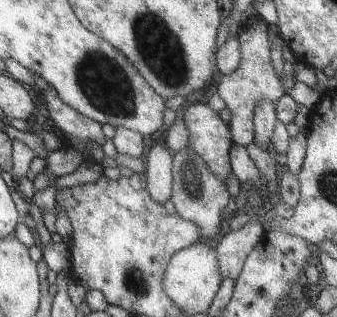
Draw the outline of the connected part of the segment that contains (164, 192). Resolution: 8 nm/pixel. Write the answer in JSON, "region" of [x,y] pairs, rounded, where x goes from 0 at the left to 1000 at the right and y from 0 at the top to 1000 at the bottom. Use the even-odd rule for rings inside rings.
{"region":[[[463,454],[436,489],[433,584],[445,621],[487,647],[510,615],[510,495],[490,457]]]}

